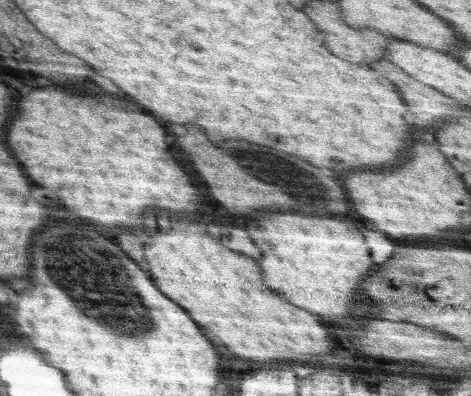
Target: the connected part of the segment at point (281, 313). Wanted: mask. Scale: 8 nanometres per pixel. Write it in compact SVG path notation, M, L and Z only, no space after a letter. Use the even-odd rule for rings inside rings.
M176 222L166 230L158 228L150 232L150 246L148 252L144 252L144 260L148 262L154 284L164 296L182 306L196 324L220 338L230 352L254 368L320 362L320 356L332 352L324 326L318 324L312 314L297 306L288 306L280 294L272 294L272 290L262 284L262 270L256 262L224 248L194 222Z

